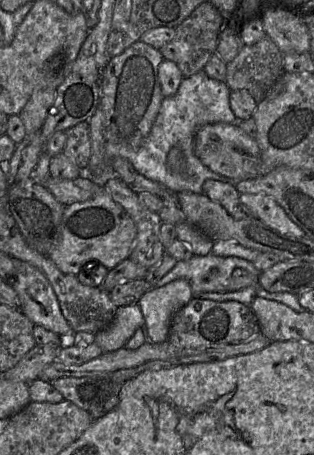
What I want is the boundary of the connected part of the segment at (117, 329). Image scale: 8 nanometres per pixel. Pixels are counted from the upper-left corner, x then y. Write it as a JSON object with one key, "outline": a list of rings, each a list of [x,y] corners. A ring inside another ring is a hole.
{"outline":[[[138,303],[118,307],[113,320],[95,333],[94,342],[103,353],[125,347],[136,330],[144,327],[144,317]]]}

